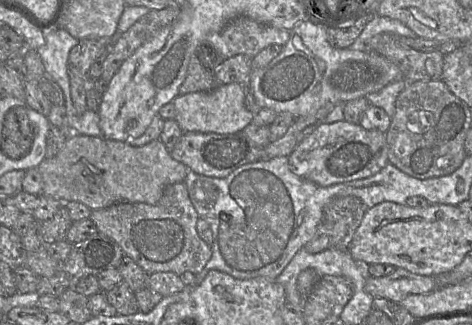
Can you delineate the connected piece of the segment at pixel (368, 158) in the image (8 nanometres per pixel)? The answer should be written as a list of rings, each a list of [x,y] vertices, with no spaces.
[[[346,120],[320,124],[289,156],[294,174],[323,187],[370,177],[388,163],[386,133],[367,130]]]

